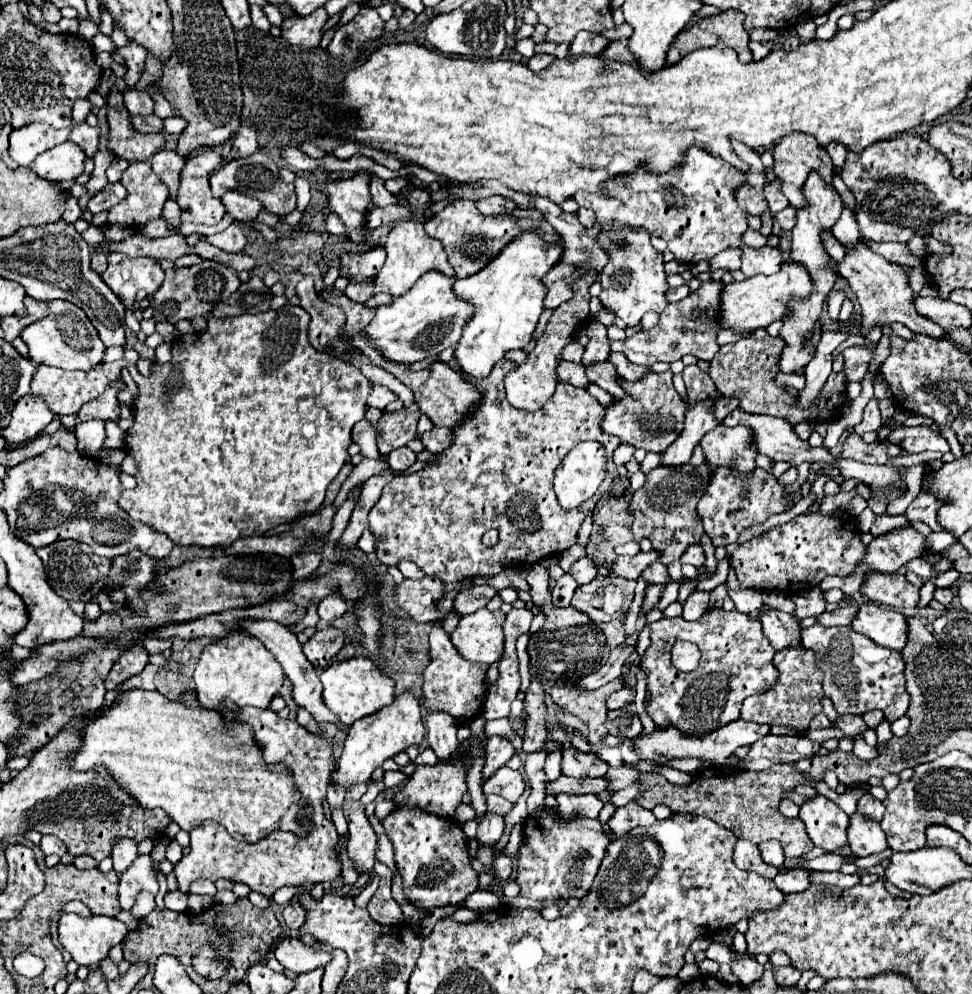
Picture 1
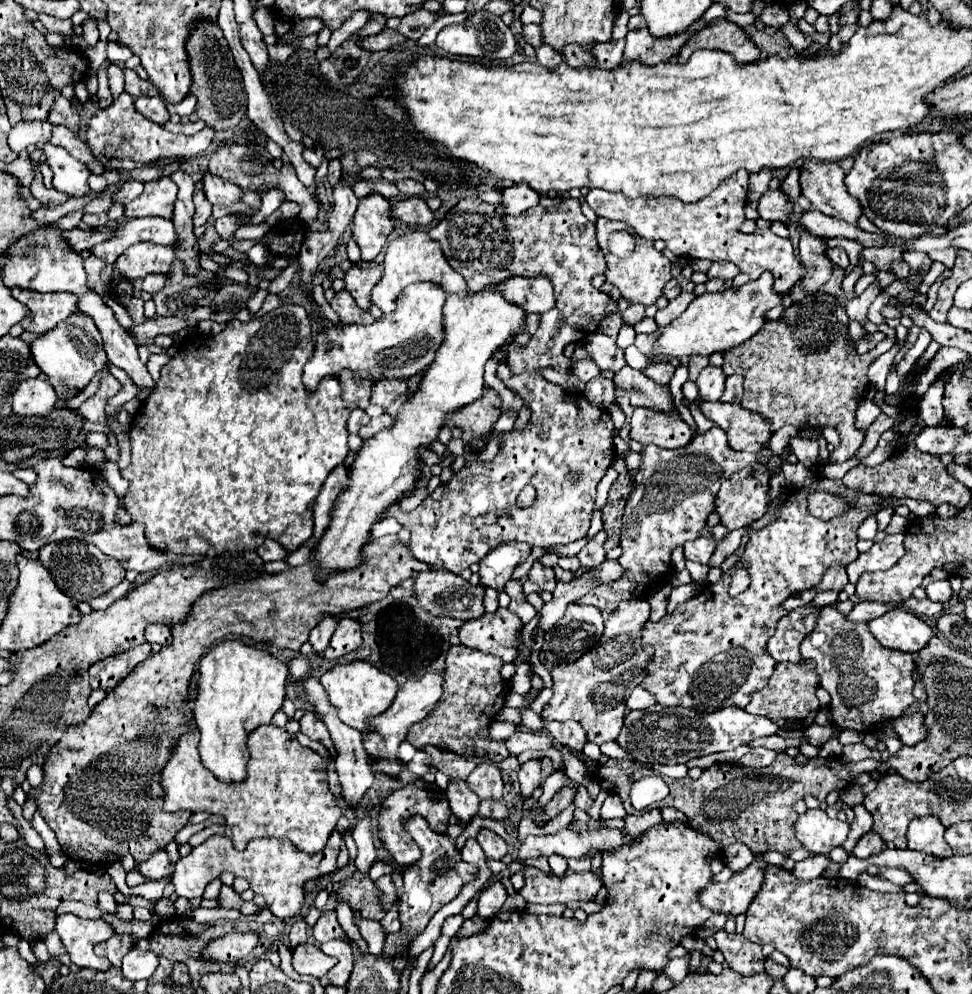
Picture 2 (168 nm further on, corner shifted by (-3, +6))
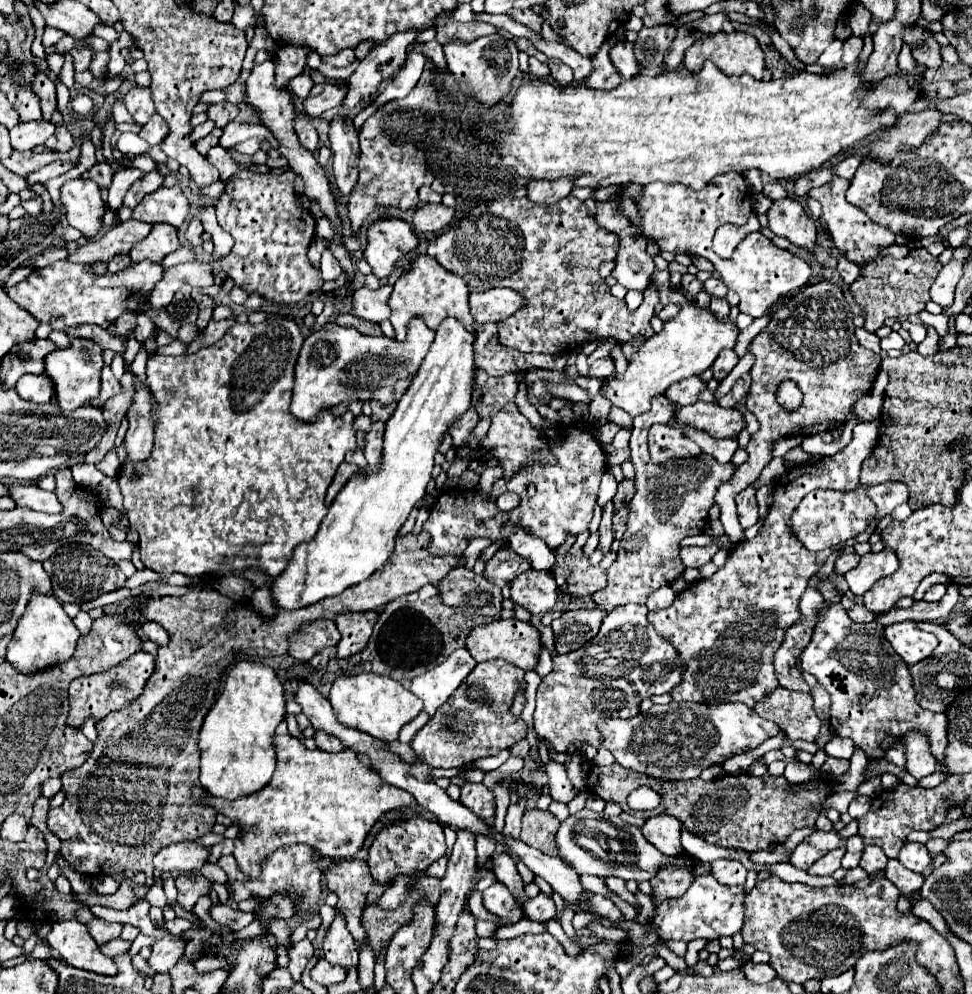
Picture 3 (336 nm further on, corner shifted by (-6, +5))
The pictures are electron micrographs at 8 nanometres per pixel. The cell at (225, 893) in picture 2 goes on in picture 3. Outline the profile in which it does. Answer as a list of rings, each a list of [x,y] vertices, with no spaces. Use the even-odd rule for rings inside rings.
[[[272,919],[272,921],[270,921],[270,933],[276,937],[276,941],[278,941],[278,945],[280,945],[282,949],[290,949],[290,947],[292,947],[292,941],[290,941],[292,931],[290,931],[290,927],[286,925],[286,921],[282,921],[282,919]]]

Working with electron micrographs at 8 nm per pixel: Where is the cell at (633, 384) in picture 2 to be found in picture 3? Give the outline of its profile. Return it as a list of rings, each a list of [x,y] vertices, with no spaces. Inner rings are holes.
[[[686,429],[684,433],[694,443],[698,443],[704,453],[716,457],[716,461],[720,461],[720,463],[728,463],[738,449],[738,441],[734,441],[734,439],[714,439],[714,437],[708,437],[708,433],[696,433],[690,429]]]

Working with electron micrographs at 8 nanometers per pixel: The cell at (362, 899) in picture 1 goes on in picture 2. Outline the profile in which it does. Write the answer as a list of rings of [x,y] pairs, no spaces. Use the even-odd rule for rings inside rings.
[[[358,913],[354,914],[353,919],[362,937],[367,942],[368,951],[374,956],[381,954],[386,936],[380,922],[362,919]]]

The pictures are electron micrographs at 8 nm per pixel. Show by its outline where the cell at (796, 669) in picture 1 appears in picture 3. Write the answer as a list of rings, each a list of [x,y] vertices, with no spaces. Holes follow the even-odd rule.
[[[778,687],[772,697],[760,701],[754,711],[764,719],[774,721],[790,739],[816,741],[820,735],[822,723],[812,709],[810,693],[788,693],[786,689]]]

